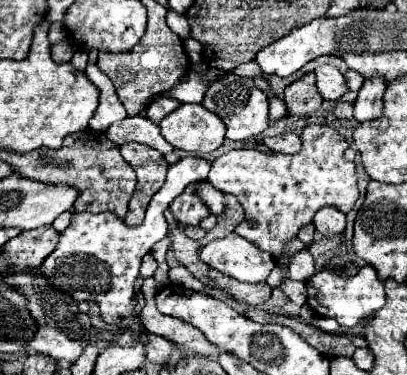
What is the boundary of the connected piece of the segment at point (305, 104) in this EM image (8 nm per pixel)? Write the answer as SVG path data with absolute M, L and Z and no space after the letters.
M307 72L303 78L295 80L285 88L285 104L289 114L295 116L311 116L321 108L321 94L315 86L315 74Z

